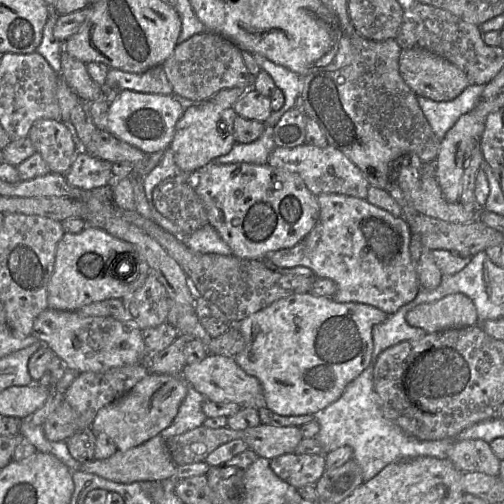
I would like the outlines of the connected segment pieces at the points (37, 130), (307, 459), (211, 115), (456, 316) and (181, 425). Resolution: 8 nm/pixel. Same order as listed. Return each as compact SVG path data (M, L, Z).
M40 119L32 124L27 138L50 172L65 176L78 154L75 133L61 121Z
M287 453L271 459L270 467L295 488L315 485L326 470L325 455Z
M196 102L185 107L176 123L170 148L175 164L184 173L198 172L213 159L227 154L235 144L234 120L236 112L232 107L225 107L210 102Z
M455 293L427 304L414 307L406 315L407 323L427 333L462 328L478 323L477 310L472 300L464 294Z
M188 385L187 394L179 407L176 417L172 423L160 433L160 436L167 440L170 437L183 434L203 425L207 419L202 409L204 401L205 398L203 395Z

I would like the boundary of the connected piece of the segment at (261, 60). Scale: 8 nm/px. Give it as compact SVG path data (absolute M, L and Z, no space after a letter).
M252 53L253 58L261 68L273 79L277 88L281 89L285 96L283 106L278 111L272 111L264 123L265 126L275 126L282 115L291 109L302 89L302 77L286 67L277 65L257 53Z

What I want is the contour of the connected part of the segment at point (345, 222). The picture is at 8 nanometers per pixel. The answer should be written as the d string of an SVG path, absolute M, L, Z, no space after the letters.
M327 193L317 198L319 216L312 230L295 246L269 252L265 258L280 268L303 266L309 268L314 277L333 280L337 284L337 291L331 298L338 303L367 304L390 316L412 301L420 291L420 284L410 254L412 232L406 220L370 204L366 198Z

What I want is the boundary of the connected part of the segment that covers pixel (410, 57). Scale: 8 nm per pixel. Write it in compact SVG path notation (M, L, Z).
M419 47L402 49L399 72L410 89L421 97L433 101L450 101L470 85L466 74L448 60Z

